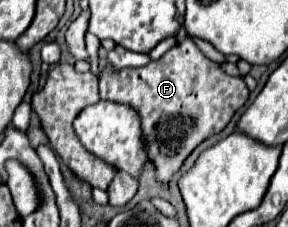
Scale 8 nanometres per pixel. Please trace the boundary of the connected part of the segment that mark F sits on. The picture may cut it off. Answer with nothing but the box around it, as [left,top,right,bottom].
[99,37,249,183]

